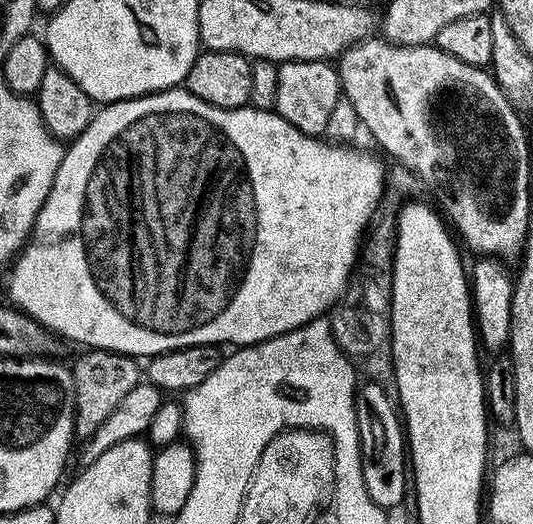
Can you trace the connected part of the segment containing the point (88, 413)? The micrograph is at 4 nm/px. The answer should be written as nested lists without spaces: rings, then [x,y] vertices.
[[[87,349],[73,363],[75,377],[75,434],[80,440],[86,440],[117,409],[117,404],[129,394],[141,381],[141,367],[130,355],[120,355],[117,351]]]

